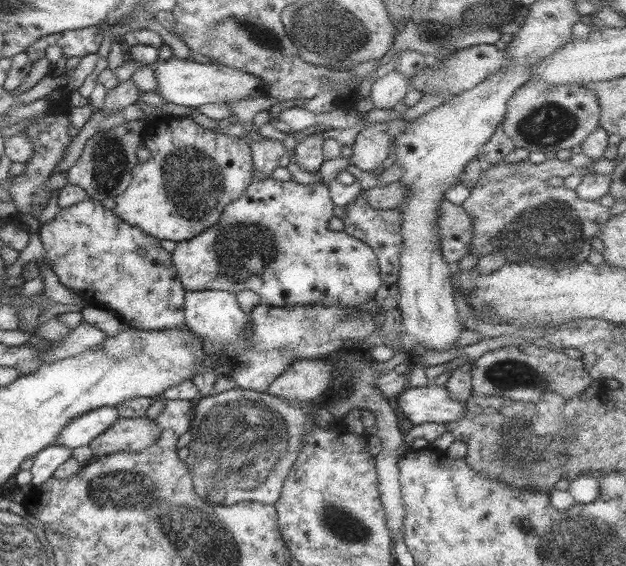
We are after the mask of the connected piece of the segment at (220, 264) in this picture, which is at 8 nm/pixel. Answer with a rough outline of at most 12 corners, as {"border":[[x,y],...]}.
{"border":[[250,183],[177,242],[184,290],[360,307],[368,244],[322,183]]}

